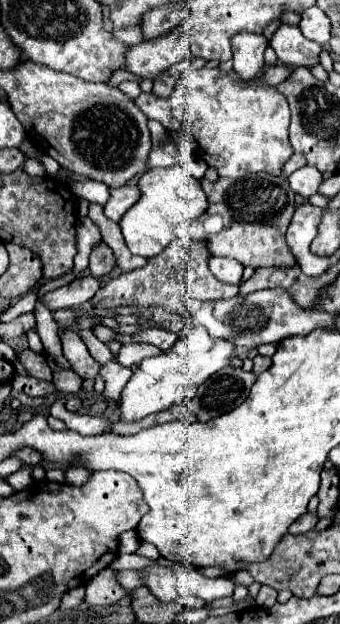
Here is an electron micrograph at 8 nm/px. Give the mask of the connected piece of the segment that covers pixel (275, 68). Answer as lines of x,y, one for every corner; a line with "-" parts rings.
271,65
267,71
265,71
265,77
263,77
263,81
267,81
269,85
279,85
279,83
283,83
287,77
289,77
289,73
291,73
293,69
287,69
287,65

